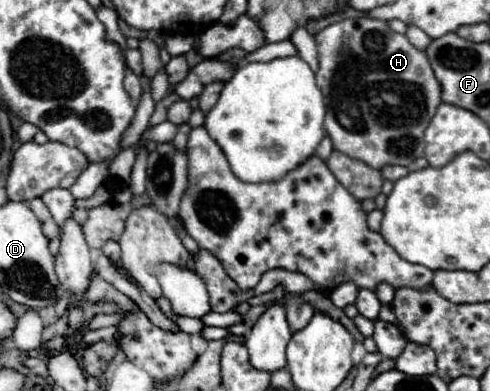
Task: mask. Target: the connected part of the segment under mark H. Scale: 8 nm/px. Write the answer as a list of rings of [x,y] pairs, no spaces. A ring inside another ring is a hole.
[[[362,17],[362,19],[344,19],[340,23],[334,23],[326,29],[322,29],[320,33],[316,33],[316,45],[318,45],[318,61],[320,61],[320,69],[316,71],[316,85],[320,87],[320,91],[324,93],[324,97],[328,99],[328,113],[326,113],[326,119],[324,119],[324,127],[326,127],[326,133],[334,145],[336,151],[356,159],[356,161],[362,161],[366,165],[370,165],[372,169],[382,169],[386,165],[410,165],[416,157],[422,157],[424,155],[424,129],[428,127],[430,119],[434,117],[438,105],[442,103],[440,99],[440,85],[434,77],[434,71],[430,69],[430,63],[428,63],[428,57],[424,51],[416,49],[408,39],[406,35],[400,35],[400,33],[394,33],[386,21],[378,21],[378,19],[368,19],[368,17]],[[342,99],[352,99],[356,101],[356,105],[352,105],[350,109],[342,111]]]

